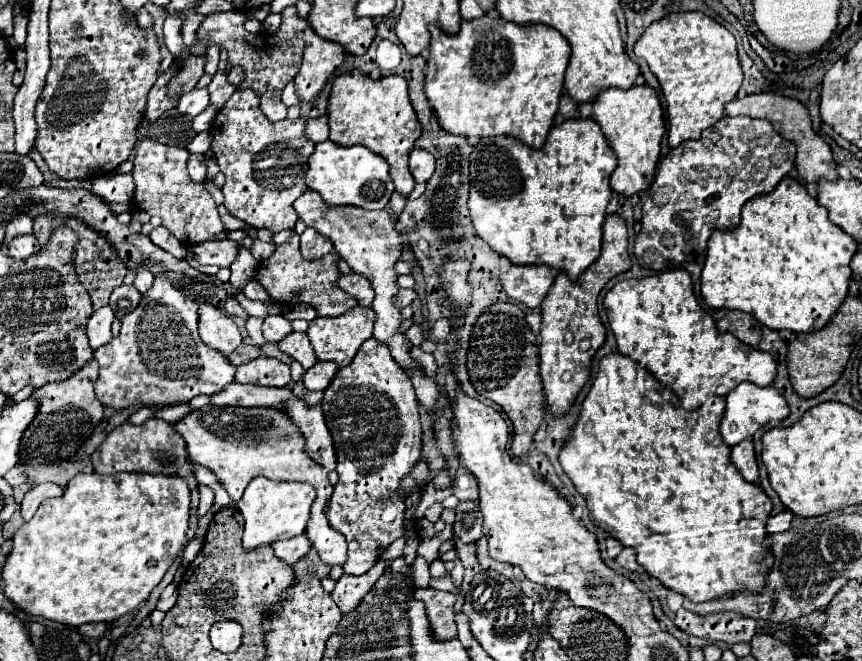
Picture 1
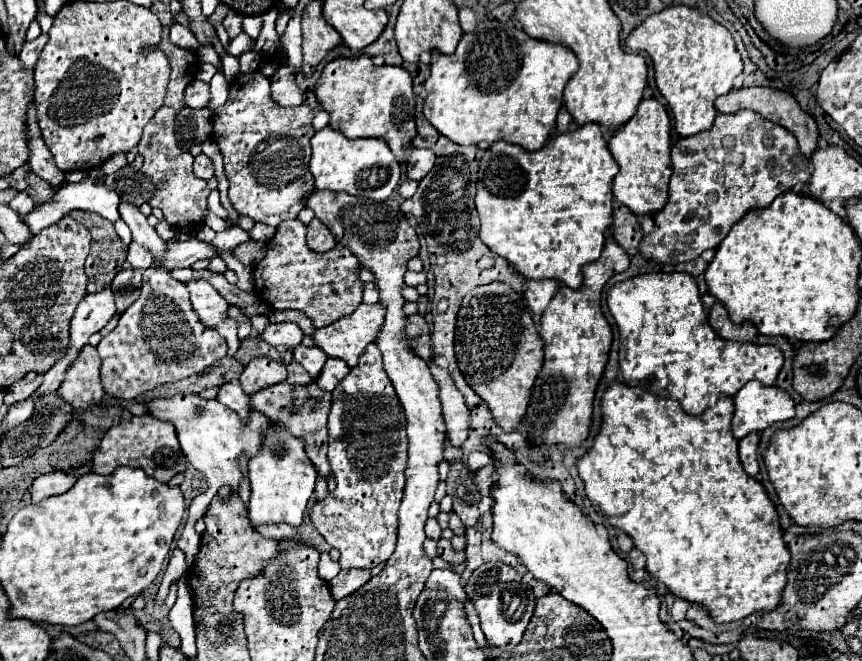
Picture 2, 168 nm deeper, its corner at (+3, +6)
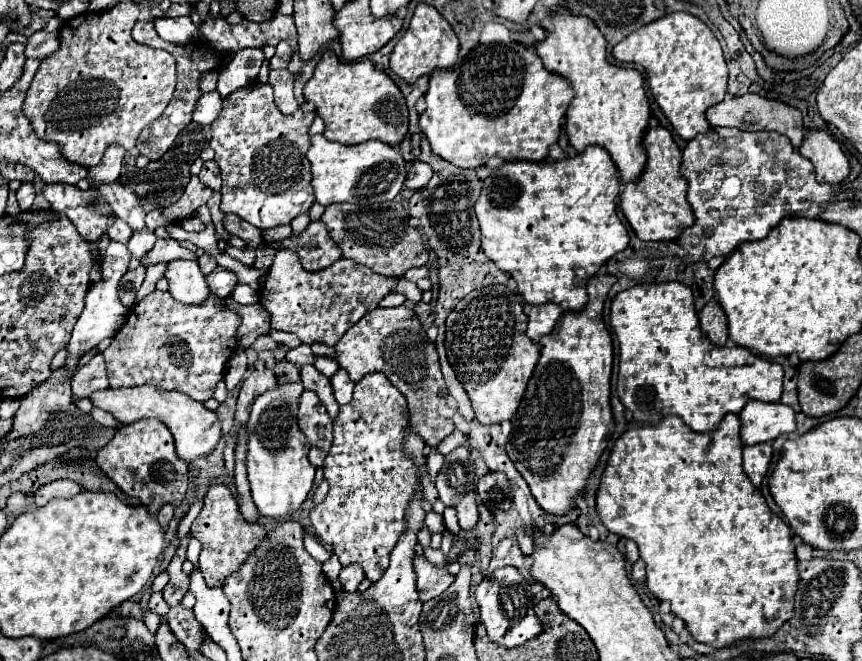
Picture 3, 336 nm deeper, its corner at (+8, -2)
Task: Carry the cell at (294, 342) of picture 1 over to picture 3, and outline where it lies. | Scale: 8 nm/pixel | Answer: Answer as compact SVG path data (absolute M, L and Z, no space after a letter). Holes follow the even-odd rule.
M306 364L304 368L300 368L300 374L302 374L302 384L304 384L304 388L316 392L316 394L320 396L322 404L326 406L328 414L330 414L332 418L336 418L336 414L338 414L338 404L336 404L336 400L334 400L334 396L332 396L330 380L328 380L322 372L318 372L312 364Z

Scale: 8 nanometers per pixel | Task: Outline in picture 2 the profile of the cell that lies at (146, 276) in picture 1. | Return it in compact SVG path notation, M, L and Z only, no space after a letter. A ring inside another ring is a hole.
M131 242L129 250L127 250L127 262L133 266L133 268L149 268L151 262L153 262L153 256L151 252L143 246L143 244L137 244L137 242Z

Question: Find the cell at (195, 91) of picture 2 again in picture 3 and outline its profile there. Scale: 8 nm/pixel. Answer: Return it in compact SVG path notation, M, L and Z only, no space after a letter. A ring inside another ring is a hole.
M216 90L202 94L194 106L192 120L198 124L212 124L216 120L216 116L220 114L220 108L222 108L222 98Z

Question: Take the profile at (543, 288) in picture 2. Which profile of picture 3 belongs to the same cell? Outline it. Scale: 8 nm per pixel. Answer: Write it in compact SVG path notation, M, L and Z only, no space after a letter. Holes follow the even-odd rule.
M540 304L540 306L532 306L528 312L528 338L536 340L544 334L550 334L556 320L560 318L562 308L558 304Z

